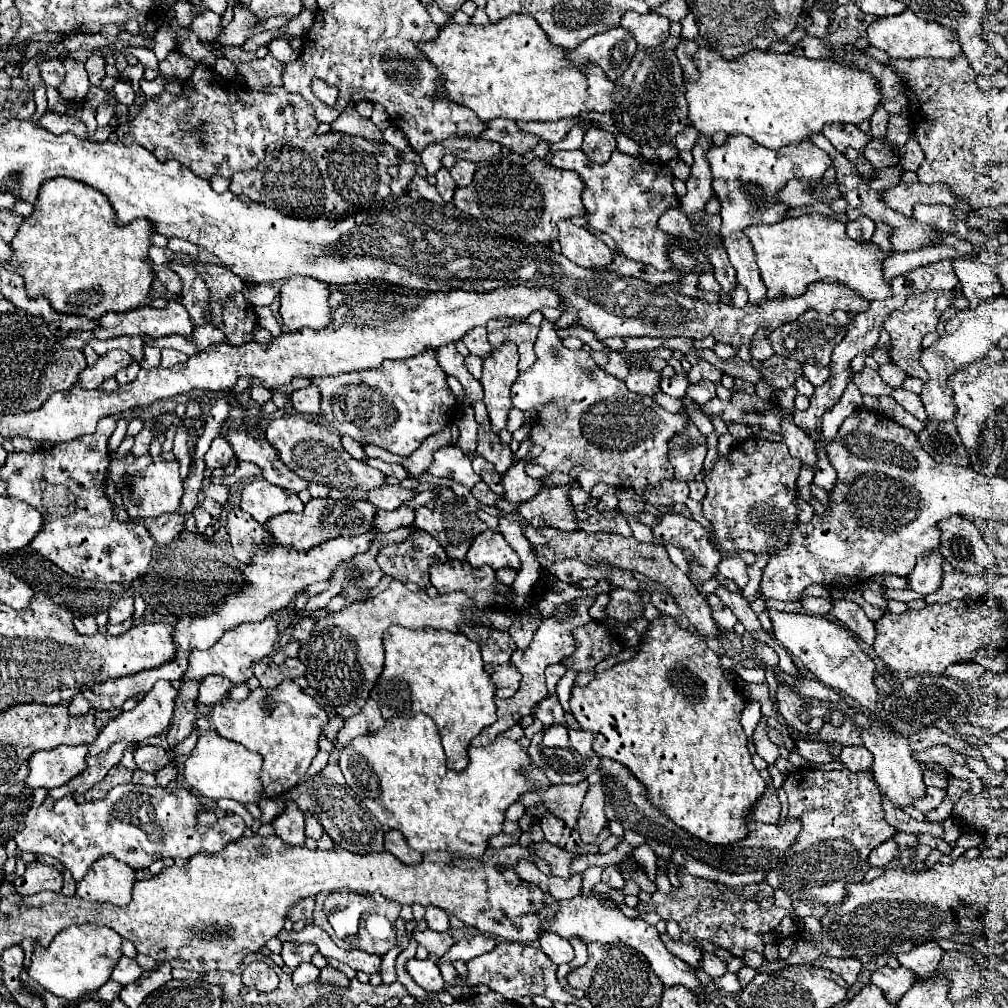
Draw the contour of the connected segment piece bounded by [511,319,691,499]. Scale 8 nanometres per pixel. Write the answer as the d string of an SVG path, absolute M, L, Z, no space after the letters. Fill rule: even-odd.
M547 319L541 321L541 331L535 341L537 363L521 373L513 383L511 397L513 405L519 409L537 409L537 421L531 429L531 441L541 441L543 453L541 457L533 457L533 465L545 467L549 473L561 471L575 479L581 489L591 491L597 483L633 489L641 499L645 499L645 487L655 487L663 479L673 479L673 469L667 459L667 445L673 435L683 433L691 423L691 415L681 409L679 413L669 413L661 405L657 405L649 395L631 393L623 381L603 373L587 351L569 351L563 347L561 339L553 325ZM581 369L591 369L593 377L587 377Z

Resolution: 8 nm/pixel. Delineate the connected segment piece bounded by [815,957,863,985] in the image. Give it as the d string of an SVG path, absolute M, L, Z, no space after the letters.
M819 957L819 959L815 961L815 965L817 965L817 967L823 967L823 969L829 969L829 971L833 971L833 973L837 973L837 975L841 975L849 985L855 983L855 979L859 977L859 973L861 973L861 969L863 969L861 961L859 961L859 959L853 959L853 957L849 957L849 959Z

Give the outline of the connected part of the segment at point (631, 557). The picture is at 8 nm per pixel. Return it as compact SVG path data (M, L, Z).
M541 525L537 531L547 539L545 545L535 545L533 547L539 557L543 557L547 561L563 561L563 559L579 559L579 561L587 561L587 563L607 561L607 563L611 563L615 567L643 573L645 577L665 585L671 591L671 595L673 595L675 603L679 605L679 609L685 613L689 623L699 629L701 635L713 637L717 633L717 627L713 623L707 599L695 589L695 585L691 585L691 579L685 573L681 573L677 569L677 565L671 563L671 559L669 559L663 545L639 543L635 537L623 537L623 535L613 535L613 533L593 533L593 535L589 535L585 531L567 533L567 531L559 531L559 529L549 529L547 525Z

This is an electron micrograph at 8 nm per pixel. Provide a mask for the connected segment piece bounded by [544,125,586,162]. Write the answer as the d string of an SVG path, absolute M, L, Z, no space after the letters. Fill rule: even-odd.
M576 125L573 127L563 141L552 145L549 153L544 157L545 161L550 162L556 151L580 149L581 141L585 132L586 129L582 125Z

